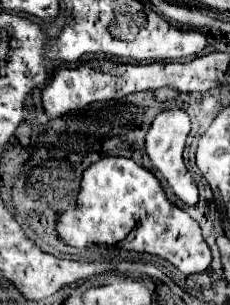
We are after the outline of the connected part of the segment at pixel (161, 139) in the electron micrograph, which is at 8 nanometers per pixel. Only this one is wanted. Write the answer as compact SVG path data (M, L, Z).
M182 109L162 111L156 115L154 123L150 125L150 129L146 133L146 153L152 161L152 165L162 173L162 177L166 179L166 183L174 191L174 195L186 205L196 205L198 189L196 189L196 183L182 161L182 151L184 151L184 143L186 143L188 133L190 133L190 119L188 119L186 111L182 111Z

